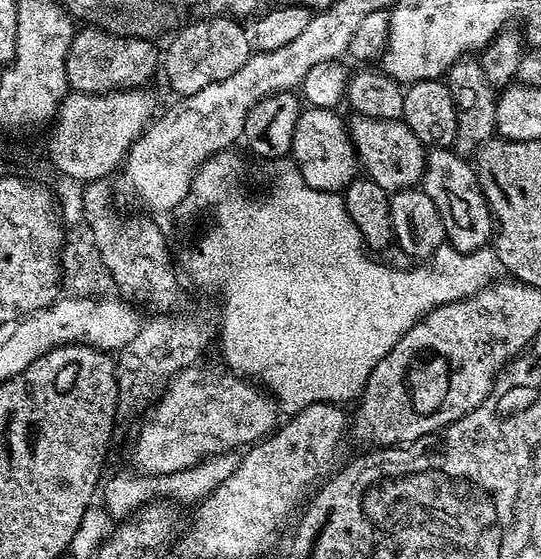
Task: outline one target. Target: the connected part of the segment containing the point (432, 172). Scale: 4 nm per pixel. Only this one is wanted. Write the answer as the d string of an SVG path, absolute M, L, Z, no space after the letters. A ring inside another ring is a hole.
M453 148L430 149L425 156L425 171L420 185L427 196L435 200L435 208L439 208L439 220L443 220L448 245L464 254L472 254L490 245L495 234L493 214L477 182L476 169L464 157Z

